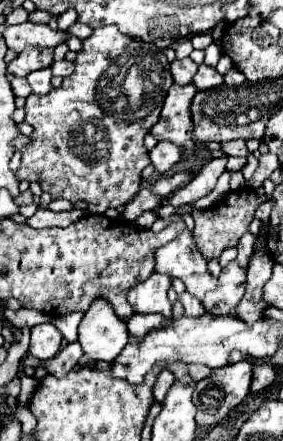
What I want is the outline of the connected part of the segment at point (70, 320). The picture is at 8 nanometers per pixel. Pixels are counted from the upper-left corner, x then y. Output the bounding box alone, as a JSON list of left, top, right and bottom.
[52,312,82,342]

